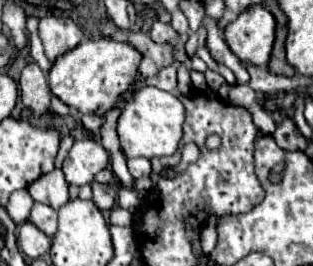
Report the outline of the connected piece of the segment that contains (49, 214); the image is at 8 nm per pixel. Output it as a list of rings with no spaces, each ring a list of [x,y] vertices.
[[[35,204],[31,208],[29,222],[33,226],[37,226],[49,238],[53,238],[55,232],[57,232],[57,212],[51,206],[47,206],[47,204]]]

